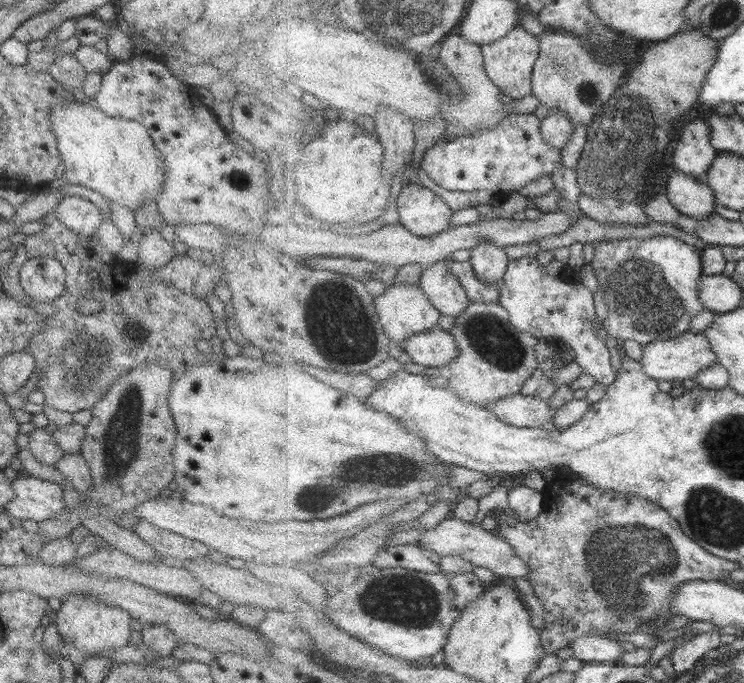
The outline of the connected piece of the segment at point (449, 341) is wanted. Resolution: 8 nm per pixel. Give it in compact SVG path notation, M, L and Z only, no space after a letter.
M439 326L415 333L403 342L403 346L411 355L413 363L425 367L445 366L459 354L454 336Z

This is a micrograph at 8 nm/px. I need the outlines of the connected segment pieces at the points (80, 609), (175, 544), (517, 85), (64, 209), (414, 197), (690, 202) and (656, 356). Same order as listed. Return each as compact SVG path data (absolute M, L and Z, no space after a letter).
M69 594L62 600L56 612L56 629L61 637L71 641L75 649L83 649L89 655L95 655L103 649L116 649L127 643L130 638L130 616L126 610L111 606L95 598L85 598L81 594Z
M142 519L138 520L131 531L145 544L149 544L157 556L182 559L191 558L191 556L205 556L205 554L212 552L206 544L198 540L191 540L179 534L162 530Z
M516 27L507 34L505 39L483 45L482 51L488 75L504 94L512 99L522 99L532 94L535 65L539 60L540 52L542 52L539 36L533 36L522 27Z
M67 195L60 199L53 213L75 235L88 239L105 220L102 211L89 200Z
M418 181L410 182L400 191L397 210L399 222L420 237L438 235L453 227L449 220L454 210L446 200Z
M679 169L670 172L666 192L673 206L697 220L709 218L715 210L714 190L707 182Z
M685 332L677 338L656 340L644 345L642 358L644 371L655 380L687 380L694 379L696 374L708 366L718 362L717 355L713 352L710 340L704 333Z

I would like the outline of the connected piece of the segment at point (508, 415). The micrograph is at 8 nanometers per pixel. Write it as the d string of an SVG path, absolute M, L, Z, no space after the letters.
M521 393L506 396L492 402L490 408L499 420L516 427L535 428L555 416L555 409L551 409L547 400L538 398L536 394L524 396Z

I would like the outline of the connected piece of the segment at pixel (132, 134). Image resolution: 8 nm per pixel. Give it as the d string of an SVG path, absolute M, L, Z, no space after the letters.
M63 102L63 104L55 104L55 106L51 106L51 110L49 110L49 122L50 122L50 131L55 135L55 144L60 154L62 165L64 166L64 173L60 178L63 184L79 184L79 186L84 186L85 188L90 188L95 192L101 194L108 203L115 203L118 205L126 206L129 210L133 210L137 208L144 200L153 199L157 197L157 194L161 192L162 188L162 160L160 160L160 154L158 154L158 150L154 148L151 137L148 136L147 129L137 121L126 120L123 118L113 118L111 116L106 116L98 110L95 105L88 102Z

